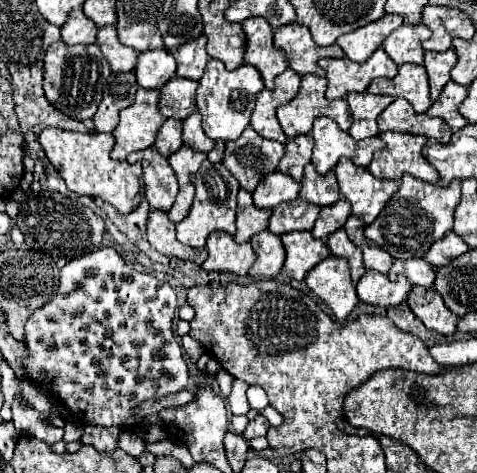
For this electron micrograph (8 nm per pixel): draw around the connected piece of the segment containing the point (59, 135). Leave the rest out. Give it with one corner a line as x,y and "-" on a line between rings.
47,128
41,132
39,142
49,158
49,162
55,166
59,176
65,180
67,188
75,194
87,194
91,198
101,198
103,202
109,202
115,206
121,214
129,214
139,206
143,200
143,170
139,164
119,162
113,160
109,154
113,150
115,138
113,134
79,134
59,128

